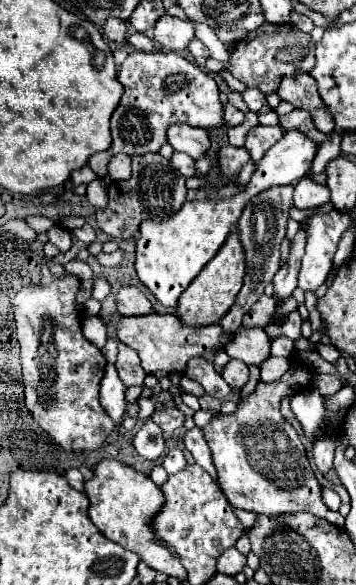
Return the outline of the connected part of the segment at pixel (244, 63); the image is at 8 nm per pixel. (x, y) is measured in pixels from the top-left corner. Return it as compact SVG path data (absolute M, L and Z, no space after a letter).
M263 25L255 39L237 41L231 51L229 71L235 79L243 81L247 87L255 87L263 93L275 93L281 77L295 73L309 73L315 65L315 43L309 33L301 33L293 25Z

